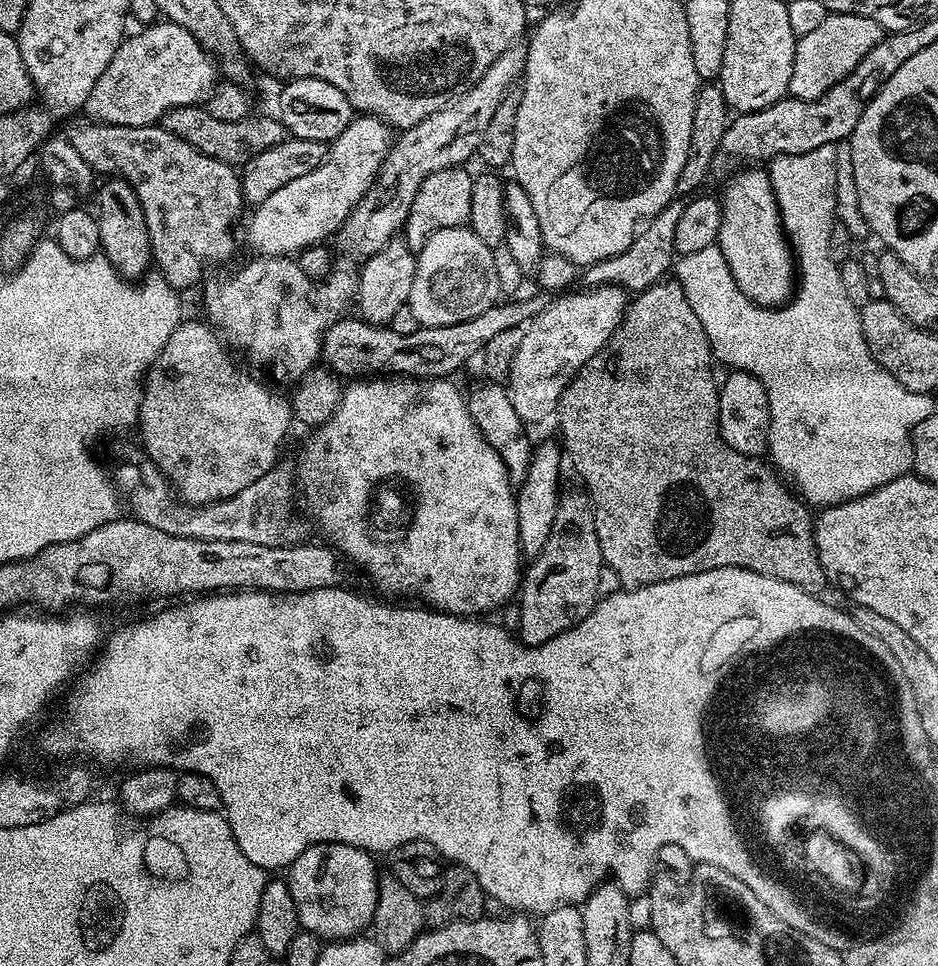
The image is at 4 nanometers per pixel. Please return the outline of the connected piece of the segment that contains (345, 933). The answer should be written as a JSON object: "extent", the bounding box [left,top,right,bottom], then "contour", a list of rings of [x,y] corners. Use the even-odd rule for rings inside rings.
{"extent":[286,844,378,942],"contour":[[[315,844],[286,869],[290,898],[294,898],[301,929],[319,936],[321,941],[335,942],[359,937],[374,918],[378,902],[378,871],[373,853],[358,846]]]}

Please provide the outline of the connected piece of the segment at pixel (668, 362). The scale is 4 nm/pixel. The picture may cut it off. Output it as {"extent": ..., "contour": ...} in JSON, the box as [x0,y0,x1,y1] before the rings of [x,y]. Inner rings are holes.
{"extent":[558,278,829,594],"contour":[[[668,278],[659,284],[652,284],[631,301],[604,351],[583,364],[561,394],[558,409],[561,436],[559,439],[562,441],[563,451],[572,455],[572,464],[588,487],[586,492],[596,514],[598,546],[602,550],[605,565],[618,574],[625,589],[641,588],[654,582],[682,578],[688,574],[698,574],[715,568],[745,568],[758,574],[766,574],[770,578],[778,578],[782,582],[790,582],[813,594],[823,593],[823,588],[827,589],[829,583],[818,558],[813,513],[808,513],[809,505],[799,495],[792,496],[788,490],[789,485],[767,463],[764,465],[760,458],[734,450],[724,441],[719,426],[720,393],[718,380],[712,377],[712,363],[712,348],[708,345],[706,330],[702,330],[702,322],[698,322],[698,314],[690,310],[690,302],[686,302],[682,286],[676,283],[675,279]]]}

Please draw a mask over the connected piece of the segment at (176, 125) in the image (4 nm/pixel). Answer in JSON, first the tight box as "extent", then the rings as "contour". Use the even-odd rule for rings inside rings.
{"extent":[162,105,286,166],"contour":[[[190,105],[167,112],[162,126],[167,132],[182,138],[182,142],[190,142],[190,146],[210,158],[218,158],[233,166],[243,166],[250,162],[250,158],[262,154],[262,150],[270,150],[270,146],[278,146],[286,138],[285,126],[279,118],[275,115],[256,115],[249,115],[247,120],[238,122],[222,122],[222,118],[214,118],[207,107]]]}

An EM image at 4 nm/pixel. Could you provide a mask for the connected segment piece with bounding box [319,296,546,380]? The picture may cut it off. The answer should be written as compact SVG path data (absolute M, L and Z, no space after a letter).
M528 296L525 300L521 298L508 298L503 302L497 302L490 305L478 318L470 318L466 322L454 322L450 326L434 326L433 328L417 327L414 334L398 334L391 326L381 326L370 324L363 318L348 320L341 318L335 320L326 330L324 341L320 347L319 359L327 367L341 377L347 378L372 378L377 374L395 374L398 376L415 376L421 380L438 380L441 378L451 377L451 372L456 372L463 366L467 360L472 360L481 355L490 342L497 334L502 334L502 330L511 328L524 328L529 320L534 319L544 308L546 303L545 297Z

